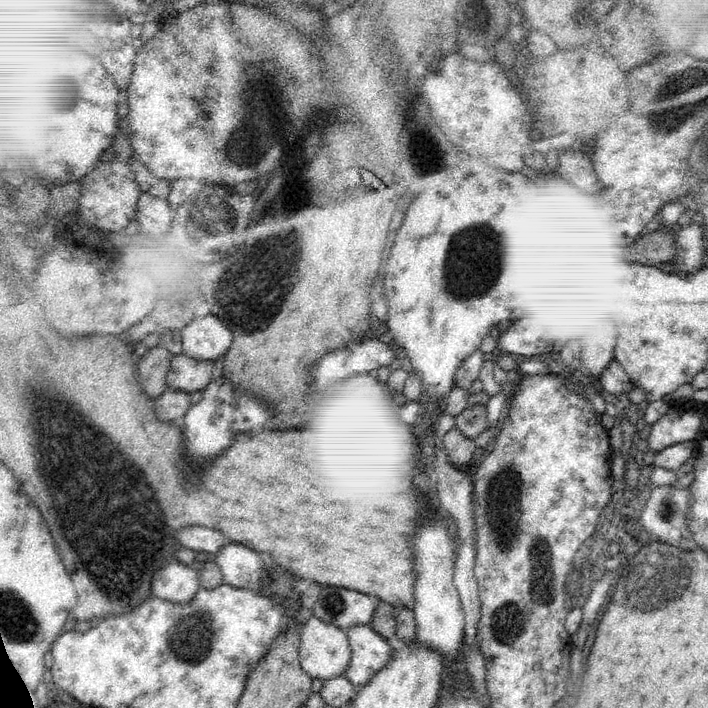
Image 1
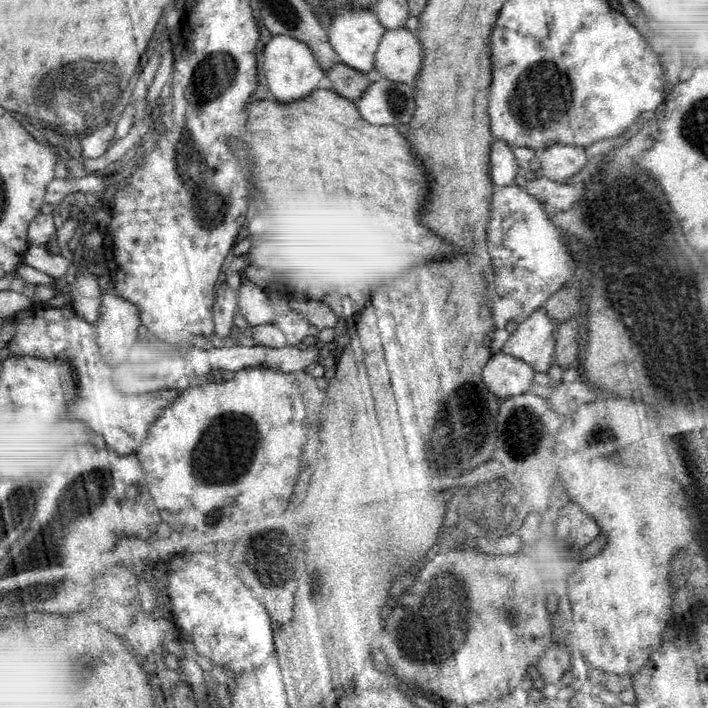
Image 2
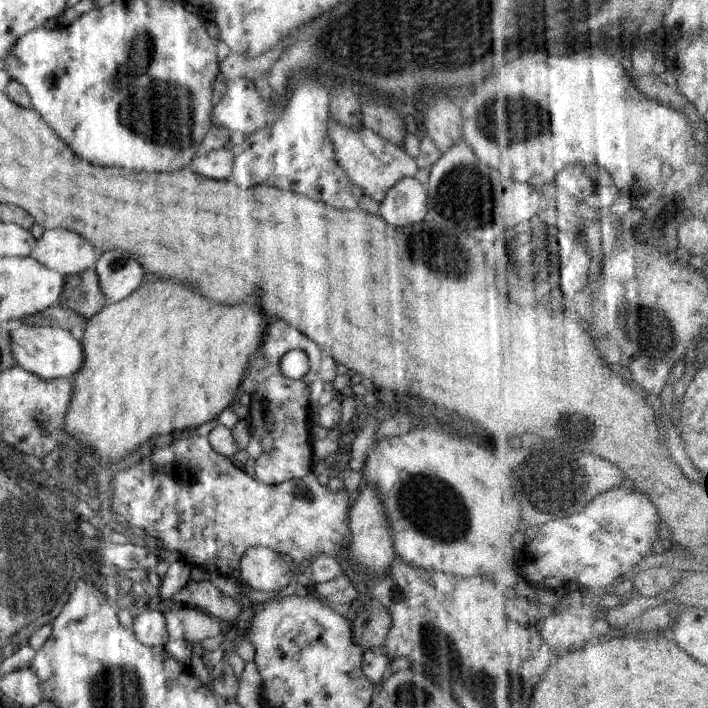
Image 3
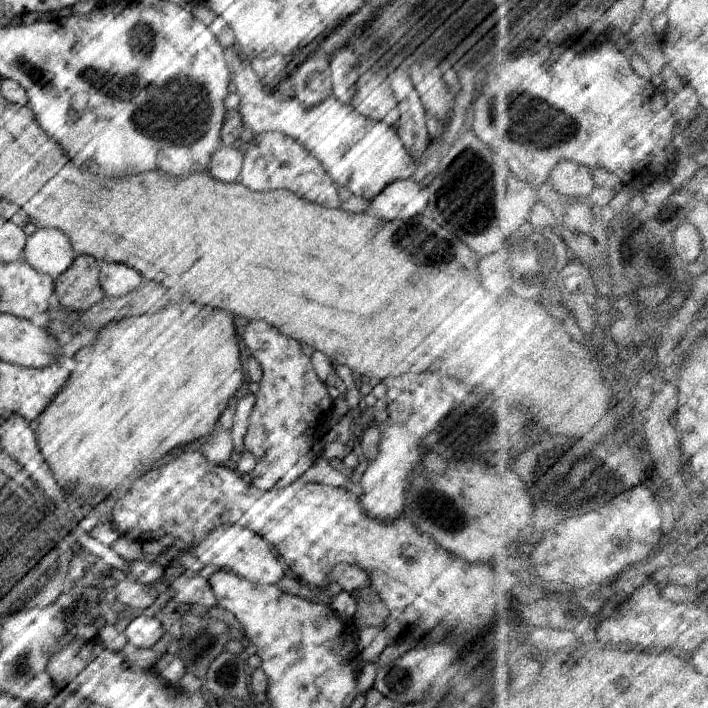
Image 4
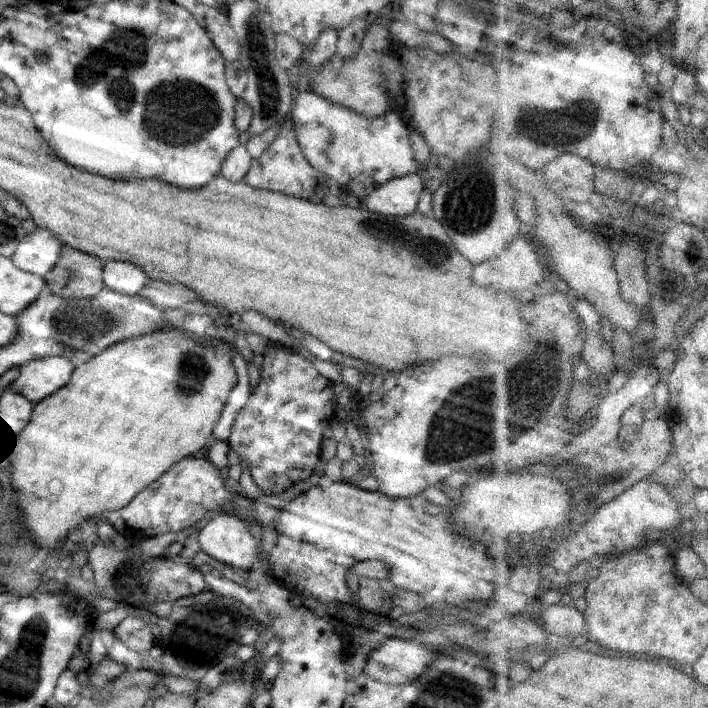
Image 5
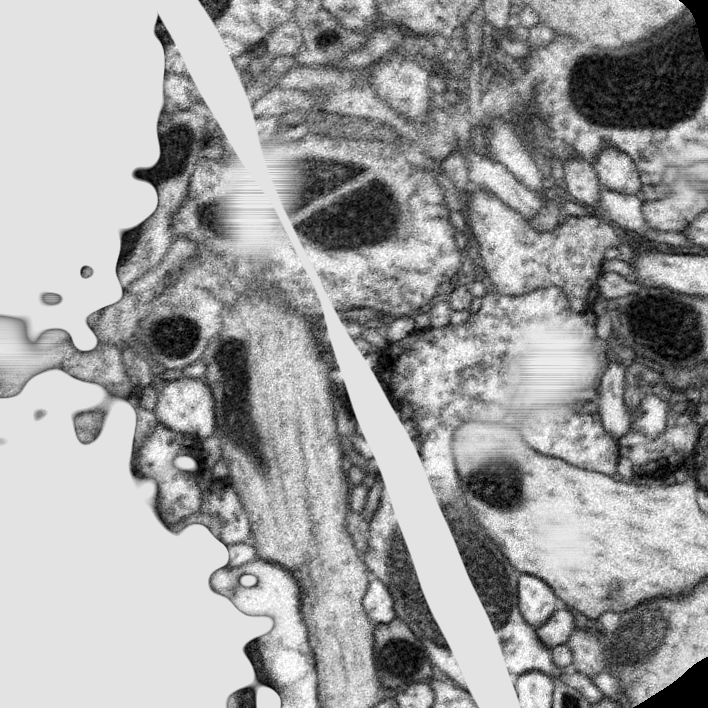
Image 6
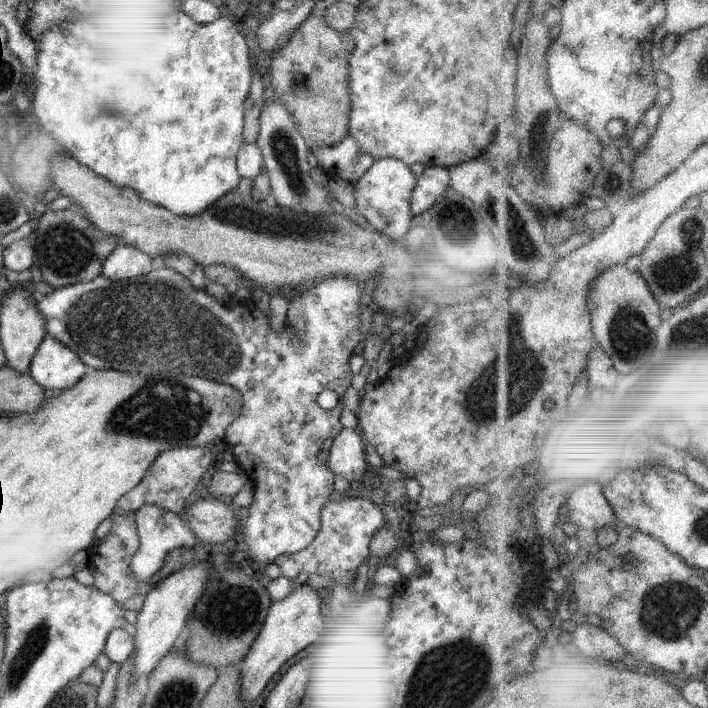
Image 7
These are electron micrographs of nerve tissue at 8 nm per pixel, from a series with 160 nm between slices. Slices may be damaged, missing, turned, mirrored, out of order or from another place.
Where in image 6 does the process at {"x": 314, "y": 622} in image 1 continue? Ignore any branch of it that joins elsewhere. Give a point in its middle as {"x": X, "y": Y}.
{"x": 413, "y": 701}

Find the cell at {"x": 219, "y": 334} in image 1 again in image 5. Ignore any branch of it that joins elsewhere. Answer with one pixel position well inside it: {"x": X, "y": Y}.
{"x": 398, "y": 197}

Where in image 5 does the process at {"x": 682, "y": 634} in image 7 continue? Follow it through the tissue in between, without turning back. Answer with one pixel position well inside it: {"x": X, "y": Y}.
{"x": 637, "y": 605}

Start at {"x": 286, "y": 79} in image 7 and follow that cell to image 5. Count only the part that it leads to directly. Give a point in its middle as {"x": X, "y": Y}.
{"x": 355, "y": 83}

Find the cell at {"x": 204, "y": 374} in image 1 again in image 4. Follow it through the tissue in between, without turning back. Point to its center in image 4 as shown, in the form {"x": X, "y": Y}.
{"x": 365, "y": 156}

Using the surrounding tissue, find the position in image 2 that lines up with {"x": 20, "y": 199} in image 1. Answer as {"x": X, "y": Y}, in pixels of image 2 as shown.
{"x": 675, "y": 535}

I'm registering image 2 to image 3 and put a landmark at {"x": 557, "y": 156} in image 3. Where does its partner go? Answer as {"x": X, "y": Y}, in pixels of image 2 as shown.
{"x": 592, "y": 508}

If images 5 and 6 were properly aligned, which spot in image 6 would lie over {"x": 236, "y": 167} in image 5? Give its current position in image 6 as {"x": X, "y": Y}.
{"x": 241, "y": 559}

